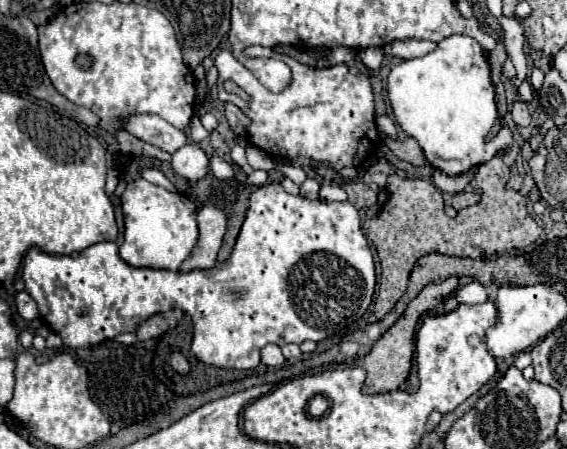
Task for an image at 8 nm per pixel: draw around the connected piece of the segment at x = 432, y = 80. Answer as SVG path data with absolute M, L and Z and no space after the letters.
M452 35L440 41L436 51L392 67L388 75L388 99L402 131L414 137L428 163L446 175L468 173L504 153L514 143L508 129L500 129L494 141L484 141L498 119L498 111L488 59L472 37Z

